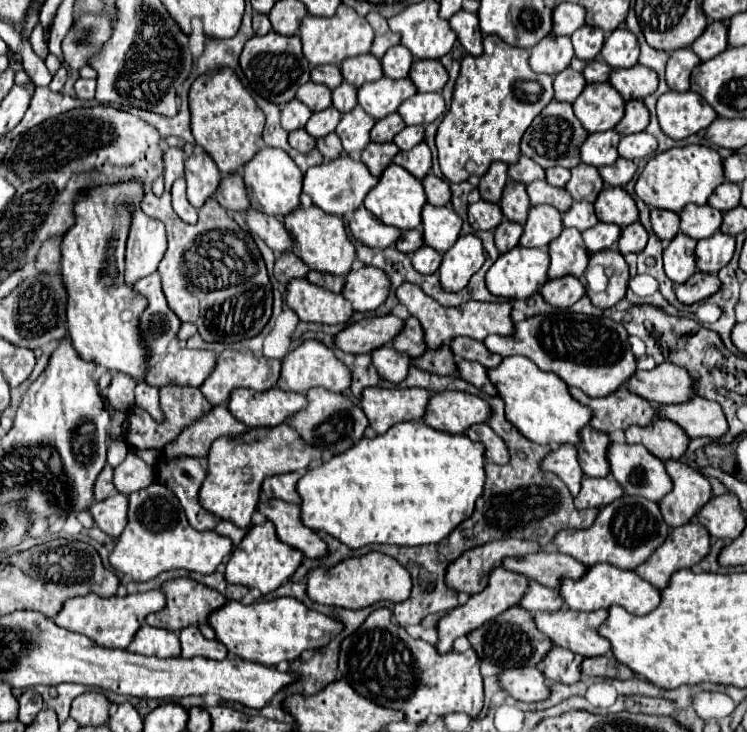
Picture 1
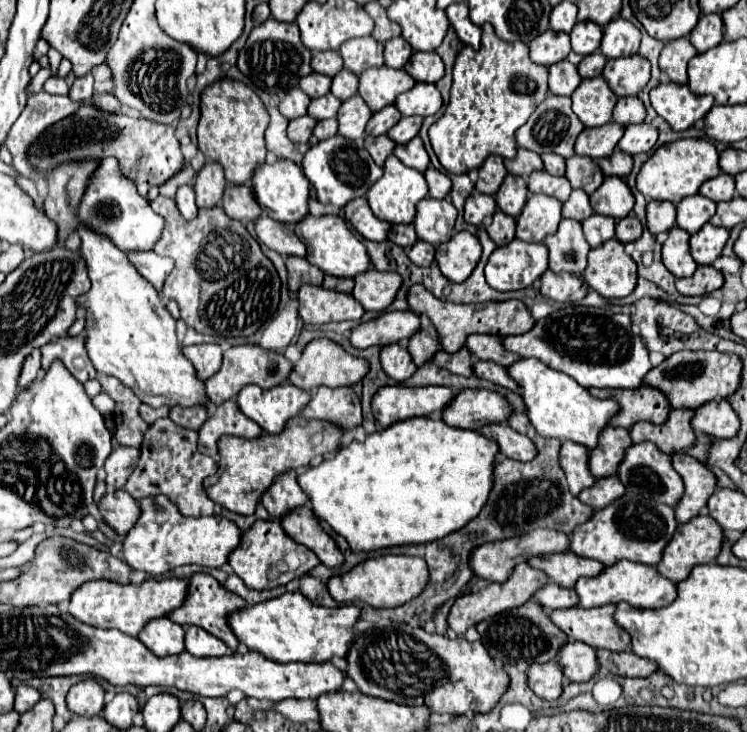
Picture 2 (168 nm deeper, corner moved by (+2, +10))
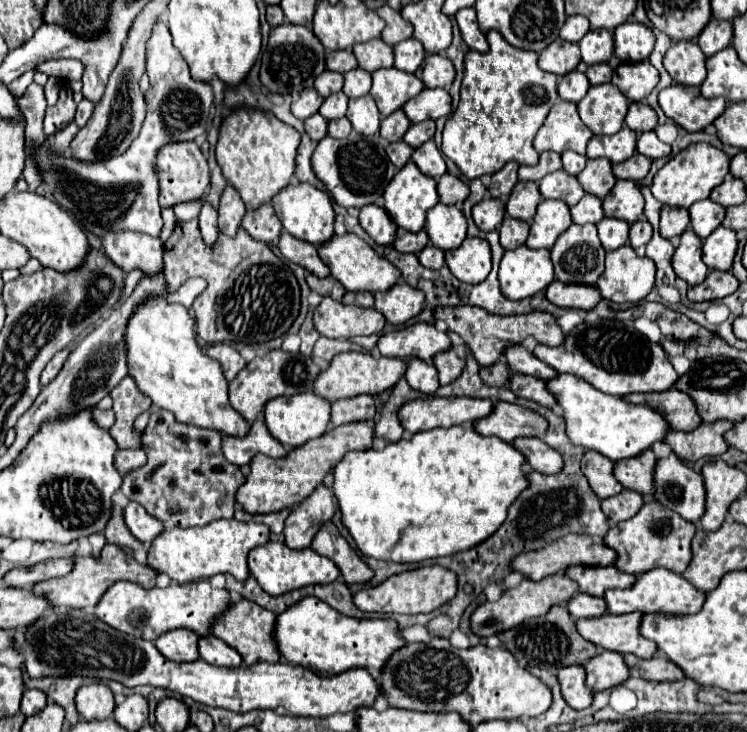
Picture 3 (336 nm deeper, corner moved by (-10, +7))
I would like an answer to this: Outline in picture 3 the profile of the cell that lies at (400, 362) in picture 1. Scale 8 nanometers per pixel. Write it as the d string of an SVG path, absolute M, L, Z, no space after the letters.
M412 358L408 362L408 370L406 370L406 380L408 384L422 392L422 394L434 394L438 390L438 372L432 364L424 362L424 360L416 360Z

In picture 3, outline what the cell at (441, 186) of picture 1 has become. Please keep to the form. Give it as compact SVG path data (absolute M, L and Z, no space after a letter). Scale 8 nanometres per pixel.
M448 172L438 180L438 196L442 204L460 204L468 198L468 194L470 190L466 182Z

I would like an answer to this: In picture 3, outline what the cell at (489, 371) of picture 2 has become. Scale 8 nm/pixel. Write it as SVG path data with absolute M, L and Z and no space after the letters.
M514 374L514 376L510 376L510 384L508 386L510 386L510 390L516 396L534 400L534 402L538 402L542 406L548 406L548 408L556 406L556 398L552 396L552 392L548 392L546 382L540 380L540 378L524 376L524 374Z

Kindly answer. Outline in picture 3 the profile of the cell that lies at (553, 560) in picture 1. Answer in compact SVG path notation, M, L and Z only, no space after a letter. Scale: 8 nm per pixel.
M572 566L566 570L566 576L572 578L574 582L580 584L580 590L592 596L604 596L606 590L612 588L632 588L636 582L636 576L620 572L616 566L596 566L596 568L586 568L586 566Z

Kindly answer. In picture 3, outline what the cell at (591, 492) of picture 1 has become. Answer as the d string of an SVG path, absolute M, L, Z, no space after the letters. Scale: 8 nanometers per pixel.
M624 488L618 496L602 500L602 510L614 524L618 524L632 518L642 508L642 504L644 504L644 498L638 492Z

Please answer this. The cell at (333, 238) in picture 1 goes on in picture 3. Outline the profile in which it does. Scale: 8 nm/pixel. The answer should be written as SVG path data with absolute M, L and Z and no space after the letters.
M344 234L344 236L334 236L328 244L322 244L318 248L320 258L328 268L332 270L332 276L344 284L346 290L350 292L386 292L400 280L400 270L390 264L386 258L378 256L362 238L356 234Z

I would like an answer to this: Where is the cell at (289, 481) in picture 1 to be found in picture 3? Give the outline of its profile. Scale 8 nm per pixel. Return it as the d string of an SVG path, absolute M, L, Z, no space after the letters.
M322 484L320 488L314 490L312 496L304 500L298 508L292 510L284 524L284 536L286 536L286 546L292 550L304 550L312 546L312 540L322 528L324 522L332 520L336 512L332 492Z

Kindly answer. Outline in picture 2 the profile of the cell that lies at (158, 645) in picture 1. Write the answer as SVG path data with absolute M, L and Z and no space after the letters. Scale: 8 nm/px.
M166 617L154 619L138 633L138 639L154 653L154 655L176 655L184 651L184 627L172 623Z

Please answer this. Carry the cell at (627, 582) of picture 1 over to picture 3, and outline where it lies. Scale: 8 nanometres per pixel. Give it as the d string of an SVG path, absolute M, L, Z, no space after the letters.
M654 568L650 572L644 572L638 576L636 584L628 590L608 590L604 600L608 602L608 612L610 614L628 614L628 612L660 612L660 614L696 614L700 612L706 594L694 588L684 576L666 570L666 568Z

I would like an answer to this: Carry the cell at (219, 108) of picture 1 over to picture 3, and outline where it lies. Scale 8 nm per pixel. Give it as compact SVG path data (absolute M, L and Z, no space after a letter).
M244 108L232 112L222 124L216 146L216 160L224 178L238 190L244 204L256 210L290 184L290 178L296 170L298 146L300 134L292 126L276 118L268 118L260 110Z

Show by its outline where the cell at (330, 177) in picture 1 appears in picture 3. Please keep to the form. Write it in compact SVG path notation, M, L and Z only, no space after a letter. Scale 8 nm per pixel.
M352 132L348 138L342 140L324 136L312 154L314 174L320 182L324 182L334 200L344 208L382 204L382 192L396 172L394 164L386 156L386 146L388 142L384 138L360 136L358 132Z

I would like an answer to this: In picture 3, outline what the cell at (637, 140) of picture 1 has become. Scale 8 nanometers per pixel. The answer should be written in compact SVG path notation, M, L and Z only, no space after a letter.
M644 132L638 138L638 152L644 154L646 158L654 160L654 158L662 158L662 156L670 156L670 146L664 144L656 132Z

